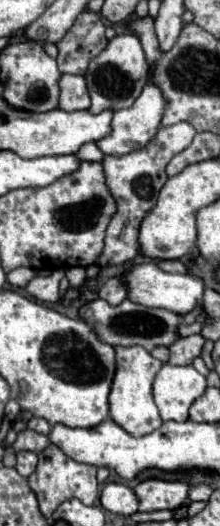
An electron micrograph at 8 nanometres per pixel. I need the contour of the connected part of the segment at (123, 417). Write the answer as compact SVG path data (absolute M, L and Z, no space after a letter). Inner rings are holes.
M141 345L115 347L115 359L117 359L117 369L113 377L113 387L109 391L109 417L133 437L141 437L159 429L163 421L155 407L151 385L155 373L161 369L161 361L151 357L151 353Z

